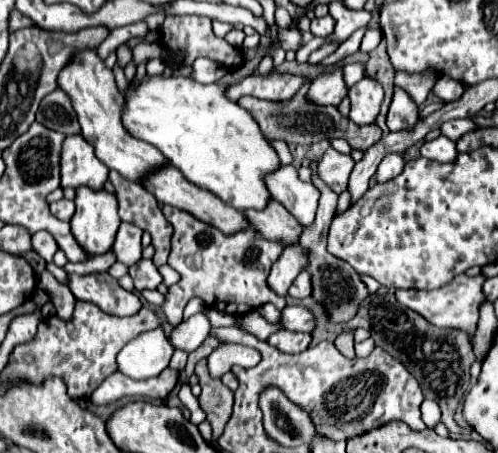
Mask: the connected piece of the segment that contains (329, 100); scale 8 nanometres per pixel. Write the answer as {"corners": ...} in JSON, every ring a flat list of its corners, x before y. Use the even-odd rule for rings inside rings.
{"corners":[[337,69,333,73,315,77,305,97,307,101,313,101,315,105,335,105,337,107,345,95,347,95,347,87,343,83,343,71]]}

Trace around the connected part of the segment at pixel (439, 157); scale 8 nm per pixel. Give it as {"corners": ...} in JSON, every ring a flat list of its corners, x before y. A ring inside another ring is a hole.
{"corners":[[439,135,433,141,425,141,421,145,421,155,431,159,431,161,439,161,439,163,451,163,457,159,457,149,455,143,449,141,447,137]]}

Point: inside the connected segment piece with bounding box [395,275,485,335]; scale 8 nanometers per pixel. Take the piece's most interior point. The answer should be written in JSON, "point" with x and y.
{"point":[456,305]}

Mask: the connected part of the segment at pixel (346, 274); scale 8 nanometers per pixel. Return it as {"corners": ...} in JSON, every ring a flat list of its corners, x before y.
{"corners":[[317,159,311,161,311,173,313,173,313,185,319,189,321,197,319,197,319,209,317,209,317,217,315,223,305,229,299,237,301,245,309,245,309,273,311,273,311,281,313,281,313,297,323,301,331,313,331,321,349,321,353,317,353,313,357,313,357,305,367,297,367,287,363,285,363,281,359,279,357,271,337,259,331,257,331,253,327,253,327,245,325,245,325,237,331,225,331,219,335,215,335,207,337,207,337,193,333,193,319,177,317,177]]}

